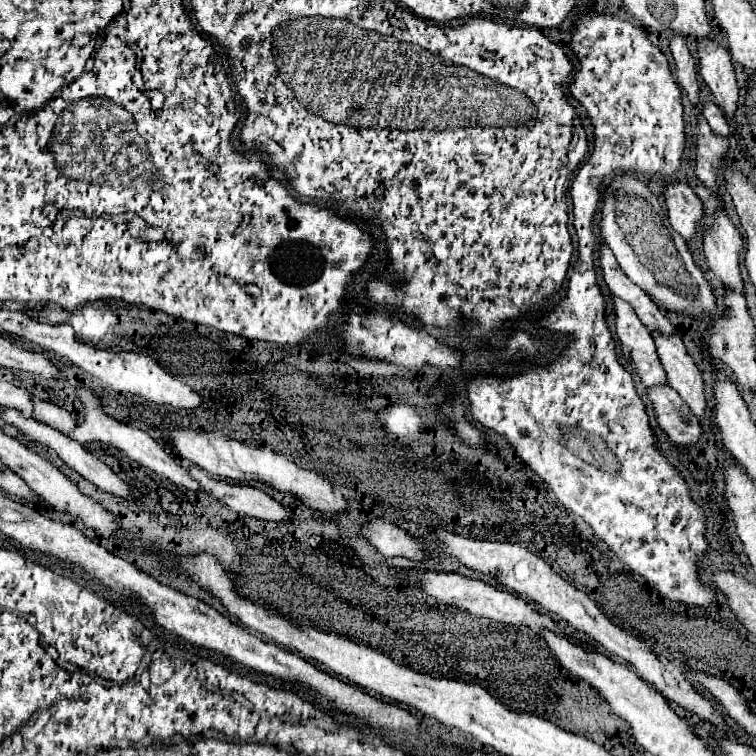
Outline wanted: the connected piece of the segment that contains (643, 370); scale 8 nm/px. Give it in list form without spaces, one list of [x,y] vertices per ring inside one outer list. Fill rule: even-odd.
[[[614,296],[614,312],[616,312],[616,334],[624,352],[630,354],[630,362],[640,374],[646,386],[666,386],[668,378],[664,378],[664,368],[660,366],[660,358],[656,354],[656,346],[652,342],[650,330],[638,320],[632,306]]]

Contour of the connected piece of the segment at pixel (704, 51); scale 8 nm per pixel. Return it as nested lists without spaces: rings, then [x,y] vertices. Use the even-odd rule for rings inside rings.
[[[704,40],[698,50],[700,76],[714,94],[714,102],[722,108],[726,118],[734,118],[738,110],[740,88],[736,84],[730,52],[714,40]]]

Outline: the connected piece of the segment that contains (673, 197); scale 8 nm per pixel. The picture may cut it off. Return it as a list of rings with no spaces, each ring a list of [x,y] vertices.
[[[682,182],[676,186],[666,186],[664,196],[668,204],[670,226],[684,240],[696,238],[698,230],[702,228],[702,218],[704,218],[704,206],[700,198],[692,192],[688,184],[682,184]]]

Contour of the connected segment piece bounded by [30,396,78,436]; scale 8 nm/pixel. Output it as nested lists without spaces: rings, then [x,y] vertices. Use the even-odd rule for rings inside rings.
[[[30,396],[30,398],[32,398],[32,406],[36,410],[36,418],[40,422],[48,424],[50,428],[56,428],[58,432],[62,432],[66,436],[76,430],[78,422],[72,418],[72,414],[68,410],[64,410],[64,408],[56,406],[56,404],[50,404],[46,400],[40,400],[36,396]]]

